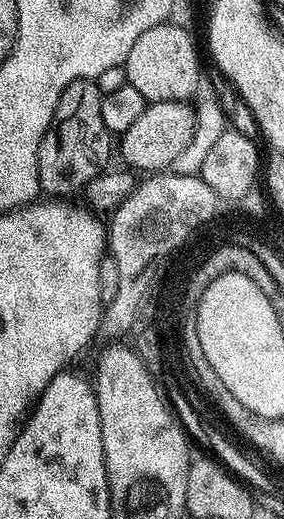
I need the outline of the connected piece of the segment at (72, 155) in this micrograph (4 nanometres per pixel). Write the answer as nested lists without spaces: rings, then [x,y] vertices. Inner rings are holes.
[[[81,79],[62,91],[50,127],[38,150],[38,185],[50,197],[70,197],[85,192],[86,186],[101,175],[110,159],[112,136],[100,117],[102,94],[94,81]]]

